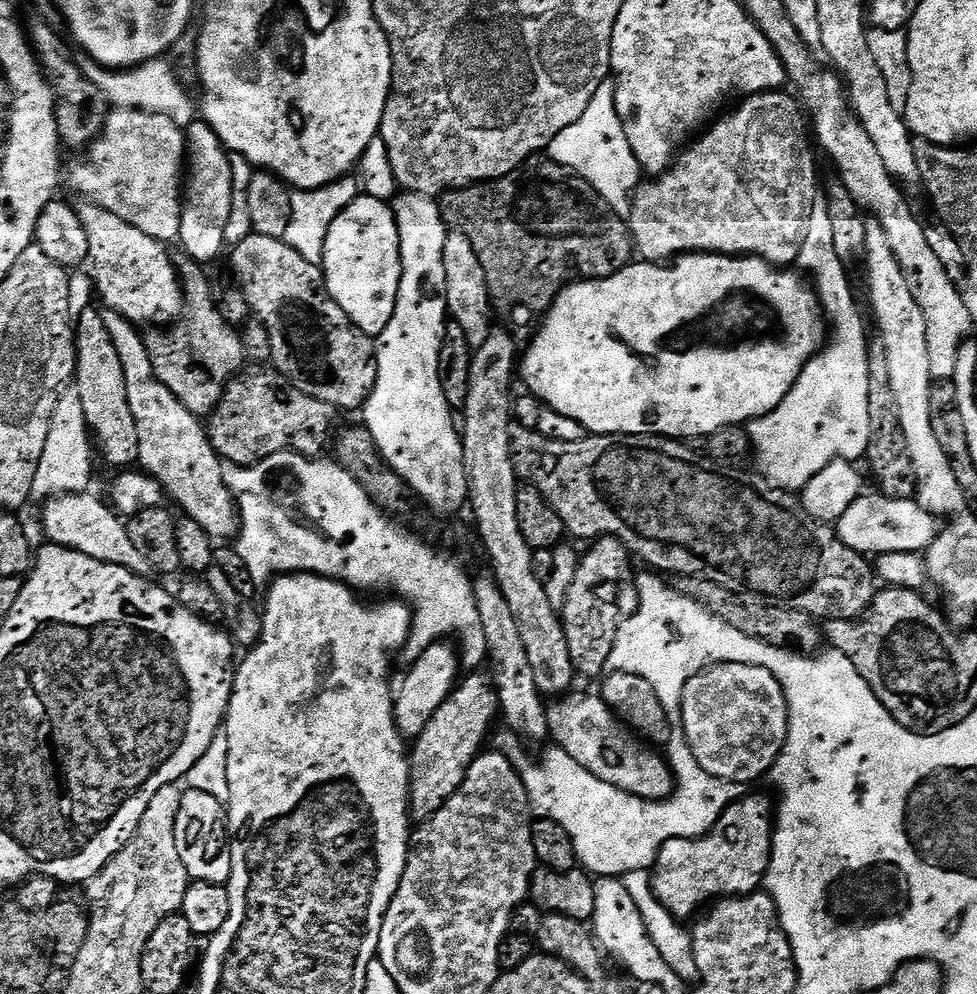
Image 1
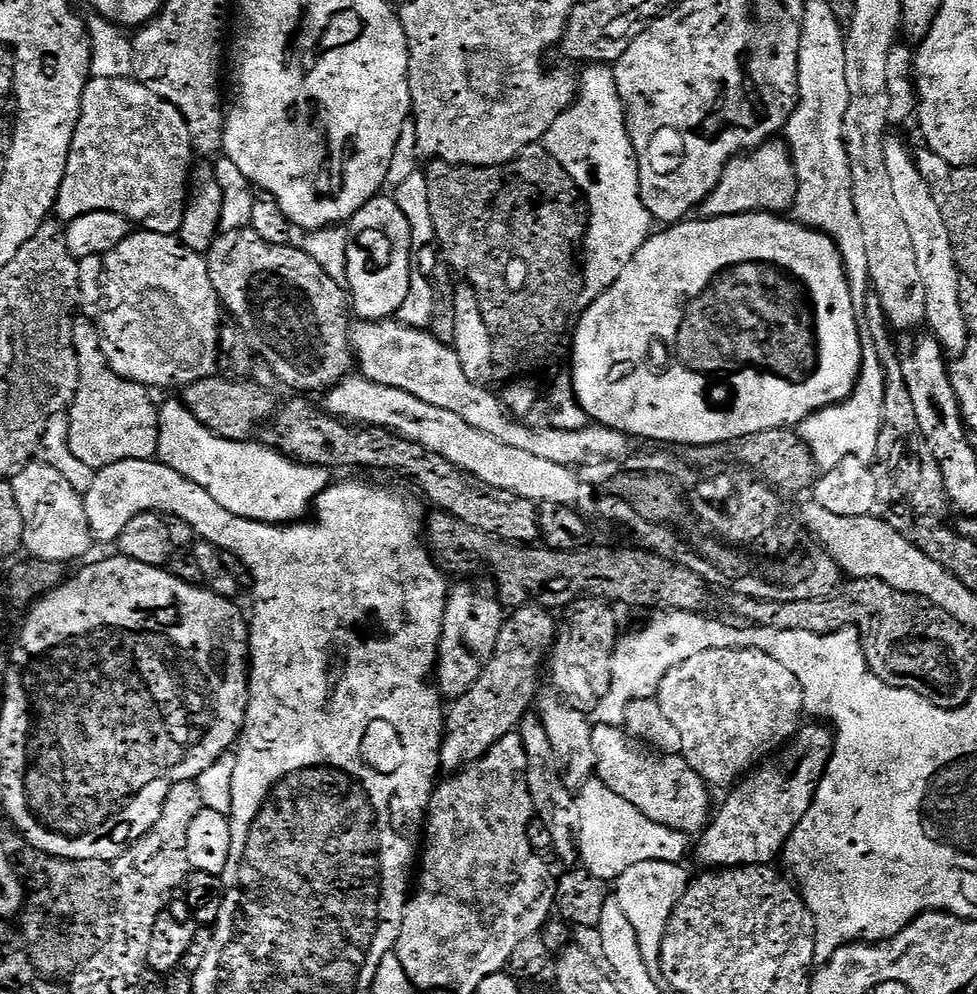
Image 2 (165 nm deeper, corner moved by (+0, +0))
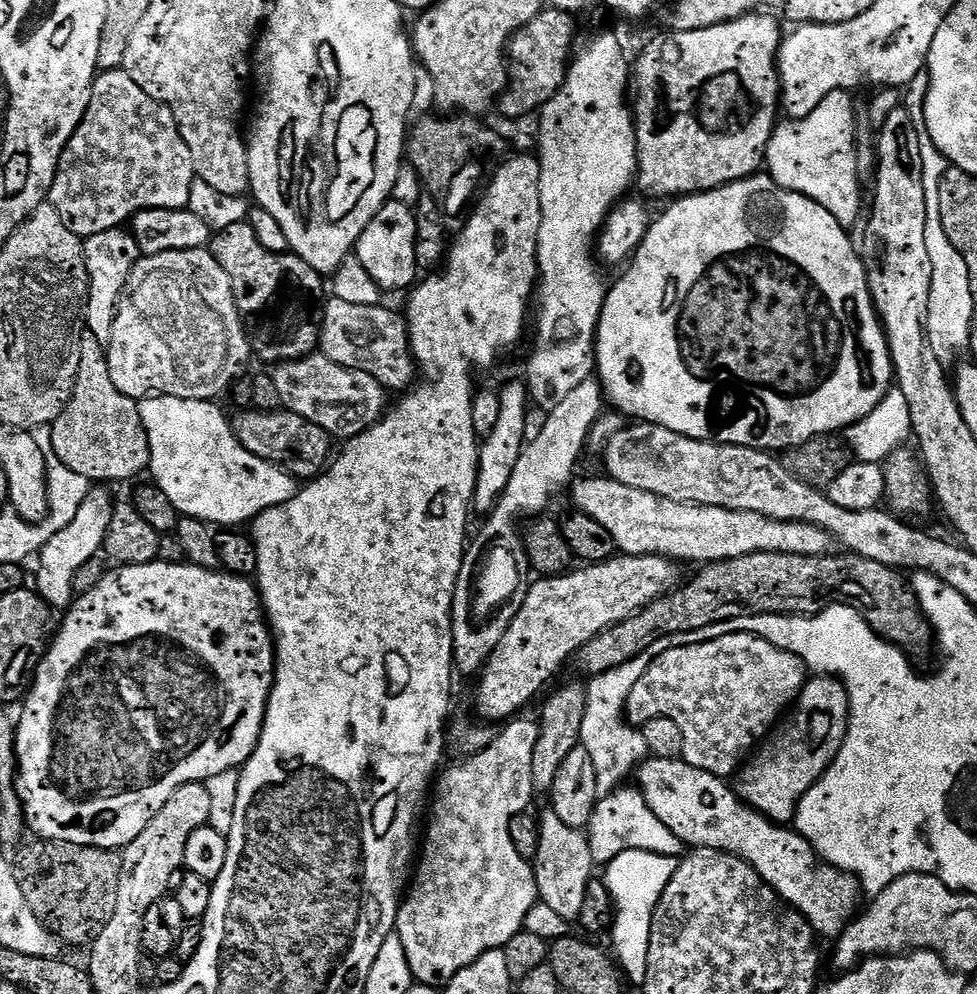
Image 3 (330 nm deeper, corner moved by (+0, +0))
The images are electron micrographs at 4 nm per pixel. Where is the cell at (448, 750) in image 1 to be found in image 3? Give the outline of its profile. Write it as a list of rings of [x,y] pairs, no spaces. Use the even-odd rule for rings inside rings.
[[[617,554],[611,560],[604,560],[600,564],[589,564],[578,568],[558,576],[537,579],[537,584],[533,583],[529,587],[518,614],[514,614],[506,634],[502,634],[502,642],[494,646],[494,654],[490,654],[490,658],[479,673],[480,686],[476,690],[477,713],[475,712],[475,715],[481,721],[506,722],[517,714],[523,713],[520,711],[553,683],[551,680],[559,674],[560,667],[567,660],[569,663],[580,648],[586,646],[586,642],[590,642],[590,638],[630,618],[635,612],[641,612],[647,604],[654,602],[659,596],[671,592],[682,580],[681,565],[675,560],[666,559],[665,556]]]

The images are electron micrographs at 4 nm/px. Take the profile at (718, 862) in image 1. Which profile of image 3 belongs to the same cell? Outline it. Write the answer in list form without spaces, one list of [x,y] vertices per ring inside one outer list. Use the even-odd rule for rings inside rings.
[[[813,675],[805,683],[804,689],[796,697],[794,707],[775,729],[771,739],[761,743],[751,759],[735,773],[736,795],[748,807],[761,812],[766,819],[776,824],[787,825],[795,821],[800,799],[821,780],[826,769],[834,762],[847,733],[846,686],[834,676]]]

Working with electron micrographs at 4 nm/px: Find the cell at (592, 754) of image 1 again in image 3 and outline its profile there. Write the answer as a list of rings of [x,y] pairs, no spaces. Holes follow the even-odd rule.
[[[648,758],[639,765],[638,787],[650,810],[658,814],[686,846],[713,848],[739,856],[791,908],[797,908],[817,937],[835,938],[861,911],[860,881],[820,858],[812,843],[795,827],[776,824],[748,807],[721,777],[690,766],[684,759]]]

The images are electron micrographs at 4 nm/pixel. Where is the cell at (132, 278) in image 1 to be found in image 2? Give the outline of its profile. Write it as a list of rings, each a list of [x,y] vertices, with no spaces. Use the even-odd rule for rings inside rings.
[[[132,230],[129,231],[125,240],[118,242],[118,246],[114,246],[112,250],[107,252],[102,258],[103,308],[104,313],[101,314],[100,318],[98,317],[100,345],[102,346],[102,354],[106,358],[108,365],[114,370],[114,374],[118,374],[130,382],[138,382],[142,387],[149,390],[157,390],[156,388],[177,388],[177,390],[183,390],[194,382],[206,379],[207,376],[217,375],[216,354],[221,349],[222,327],[220,328],[220,316],[222,317],[222,305],[216,297],[214,286],[210,282],[207,259],[201,253],[192,252],[189,248],[184,247],[176,236]]]

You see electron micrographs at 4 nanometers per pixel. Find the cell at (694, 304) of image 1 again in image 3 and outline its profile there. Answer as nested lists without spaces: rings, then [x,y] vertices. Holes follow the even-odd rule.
[[[767,174],[748,176],[744,180],[736,180],[732,184],[715,188],[712,192],[698,192],[691,196],[682,196],[669,204],[672,205],[657,220],[655,217],[649,223],[647,234],[642,238],[640,245],[636,247],[636,252],[632,255],[630,263],[623,269],[623,271],[625,270],[624,277],[613,288],[611,285],[604,297],[604,309],[600,315],[600,325],[596,327],[595,371],[598,373],[598,379],[604,389],[607,403],[615,411],[631,418],[633,421],[666,426],[666,430],[674,430],[674,434],[682,434],[686,438],[709,440],[712,444],[737,444],[743,448],[758,448],[773,454],[780,454],[789,448],[802,446],[813,440],[815,436],[843,433],[845,429],[862,419],[866,419],[879,406],[889,389],[893,387],[894,373],[892,371],[892,355],[888,349],[884,325],[880,323],[880,318],[876,315],[876,307],[872,305],[872,295],[868,289],[868,271],[864,268],[864,262],[857,245],[855,248],[852,245],[851,238],[848,237],[849,229],[840,224],[838,218],[834,218],[834,214],[830,214],[830,210],[826,210],[826,206],[818,206],[818,202],[778,186],[778,182],[774,182],[771,176]]]

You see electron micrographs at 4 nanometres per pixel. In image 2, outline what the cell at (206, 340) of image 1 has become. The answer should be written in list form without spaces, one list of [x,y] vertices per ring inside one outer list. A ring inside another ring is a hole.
[[[217,374],[207,376],[188,385],[182,392],[182,404],[187,412],[192,414],[202,426],[206,426],[216,436],[227,440],[247,441],[248,436],[256,428],[256,420],[267,422],[272,419],[277,407],[278,400],[275,400],[273,393],[267,388],[260,388],[247,380],[225,380]]]

